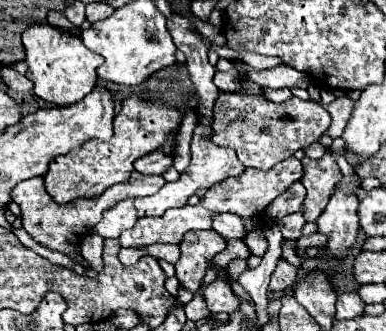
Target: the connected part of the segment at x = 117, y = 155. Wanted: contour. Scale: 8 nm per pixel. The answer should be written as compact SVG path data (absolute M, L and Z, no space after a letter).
M141 93L131 95L123 101L121 113L115 117L113 127L115 133L111 141L87 141L77 151L69 155L59 155L51 159L49 171L45 173L45 191L51 195L55 203L69 203L81 197L97 197L107 187L115 183L125 183L133 171L135 159L155 151L167 137L177 129L181 121L181 113L167 107L161 101L147 101Z

